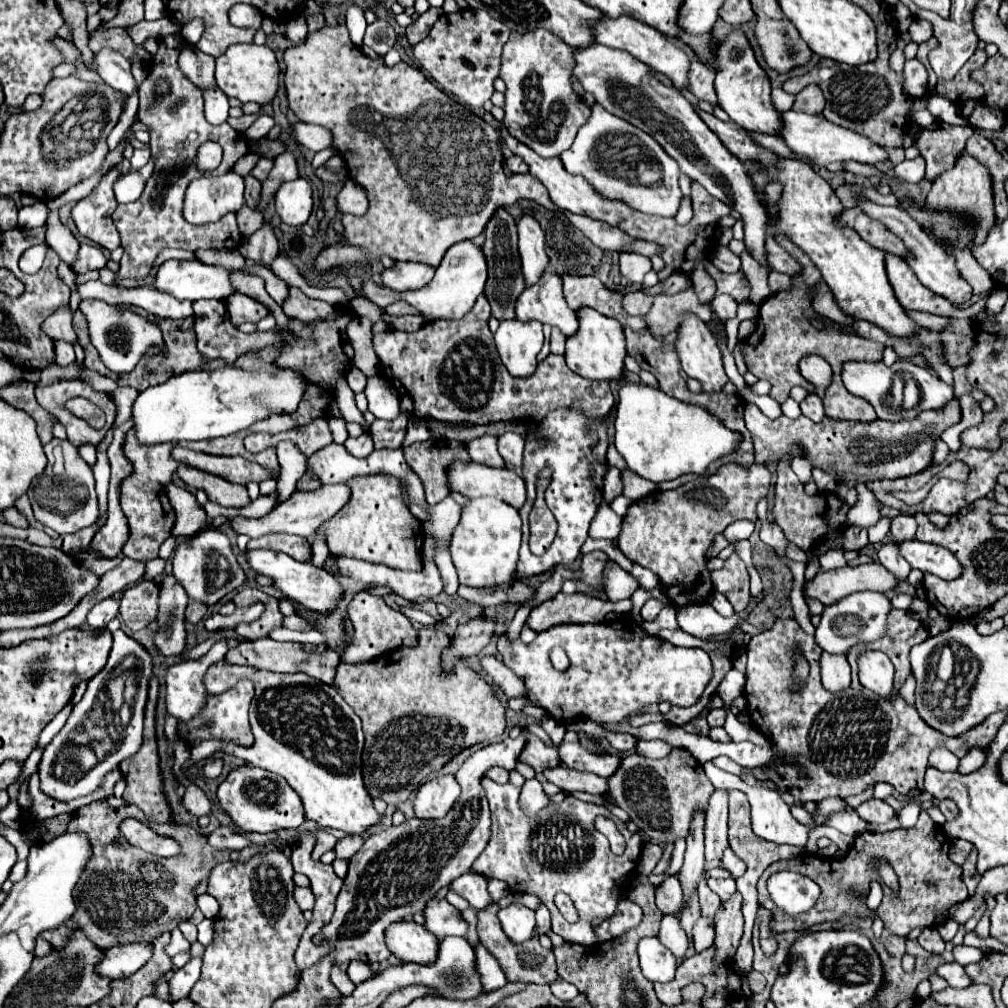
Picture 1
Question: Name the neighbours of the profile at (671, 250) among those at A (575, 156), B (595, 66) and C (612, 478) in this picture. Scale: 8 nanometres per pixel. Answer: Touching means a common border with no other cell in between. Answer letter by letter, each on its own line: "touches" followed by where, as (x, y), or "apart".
A: touches (609, 197)
B: touches (713, 195)
C: apart

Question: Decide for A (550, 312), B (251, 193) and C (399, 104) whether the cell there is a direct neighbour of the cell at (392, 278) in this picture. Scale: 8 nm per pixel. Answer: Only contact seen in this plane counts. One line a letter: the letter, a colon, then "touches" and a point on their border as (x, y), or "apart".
A: apart
B: apart
C: touches (416, 262)

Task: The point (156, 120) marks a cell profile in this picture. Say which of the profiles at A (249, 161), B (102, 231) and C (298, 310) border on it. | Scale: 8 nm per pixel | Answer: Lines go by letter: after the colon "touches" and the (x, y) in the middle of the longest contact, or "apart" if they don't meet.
A: touches (243, 155)
B: touches (115, 225)
C: apart

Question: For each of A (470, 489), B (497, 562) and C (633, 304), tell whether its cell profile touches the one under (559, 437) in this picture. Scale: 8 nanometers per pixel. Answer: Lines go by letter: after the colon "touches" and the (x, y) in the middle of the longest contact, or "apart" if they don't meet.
A: touches (525, 492)
B: touches (520, 544)
C: apart

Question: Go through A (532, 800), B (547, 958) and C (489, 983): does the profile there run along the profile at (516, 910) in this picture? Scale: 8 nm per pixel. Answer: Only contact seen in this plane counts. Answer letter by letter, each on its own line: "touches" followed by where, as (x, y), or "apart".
A: apart
B: touches (506, 934)
C: apart

